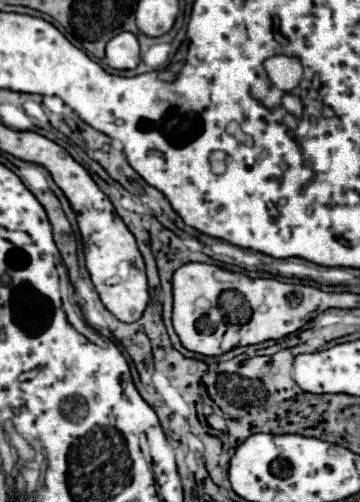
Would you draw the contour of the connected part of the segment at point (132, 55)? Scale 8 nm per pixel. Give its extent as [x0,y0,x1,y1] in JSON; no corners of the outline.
[106,31,140,69]

